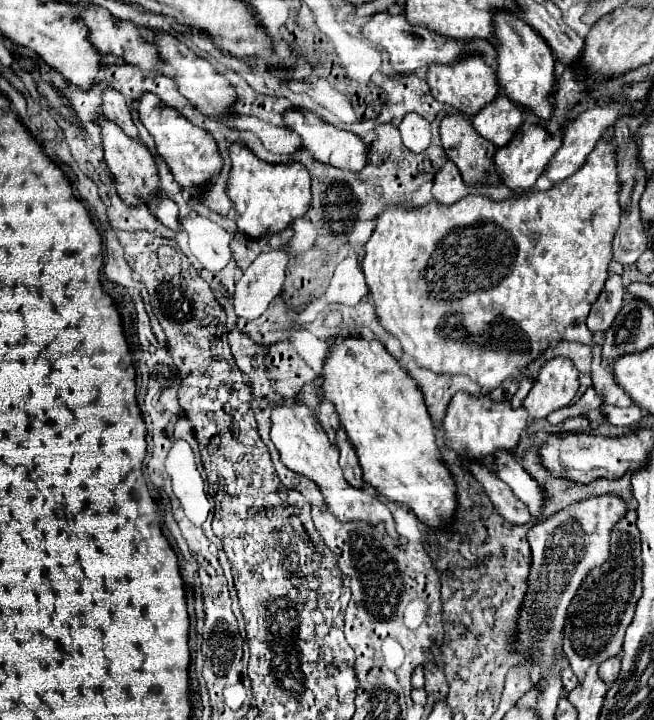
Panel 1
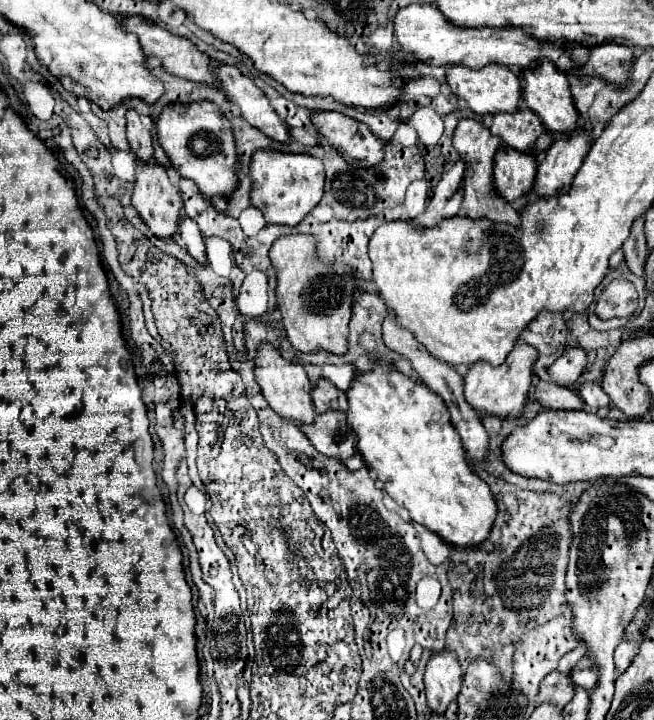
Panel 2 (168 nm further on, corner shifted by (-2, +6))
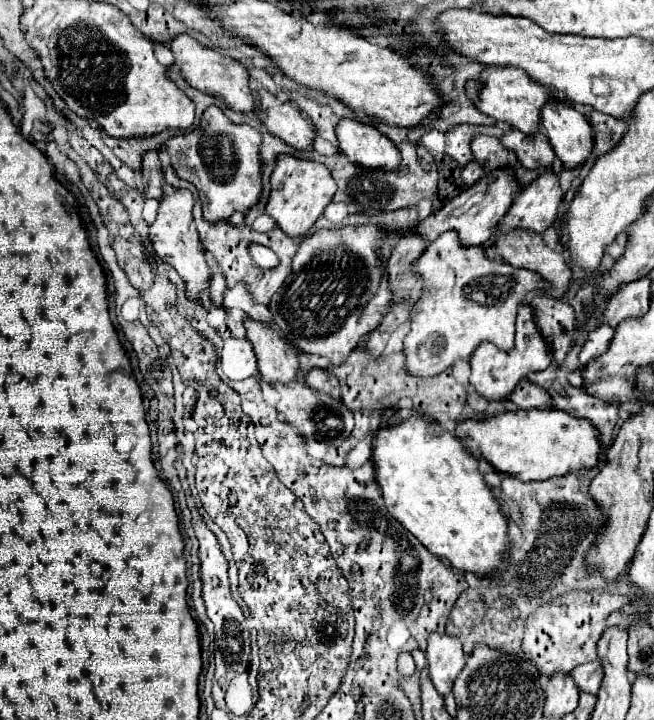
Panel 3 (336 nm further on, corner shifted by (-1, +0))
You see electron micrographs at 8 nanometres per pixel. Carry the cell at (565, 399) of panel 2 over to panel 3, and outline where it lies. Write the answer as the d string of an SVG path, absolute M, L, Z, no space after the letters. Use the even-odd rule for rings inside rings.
M528 379L520 381L518 387L514 389L514 393L510 395L512 403L518 405L520 409L534 409L534 407L552 407L552 397L548 397L548 393L544 393L544 389L540 389L538 385L530 383Z

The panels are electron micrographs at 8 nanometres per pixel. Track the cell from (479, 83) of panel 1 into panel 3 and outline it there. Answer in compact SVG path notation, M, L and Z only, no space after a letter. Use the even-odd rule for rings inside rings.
M486 67L478 79L470 79L466 83L466 95L484 115L504 121L520 129L522 133L536 133L540 125L540 109L550 99L550 91L544 85L532 81L520 69L502 69L502 67Z

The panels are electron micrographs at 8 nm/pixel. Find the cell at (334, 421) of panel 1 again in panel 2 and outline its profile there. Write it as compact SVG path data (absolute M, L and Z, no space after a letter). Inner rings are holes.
M319 377L319 381L315 383L313 391L311 391L311 399L317 411L327 411L327 409L335 409L337 407L337 387L325 379Z

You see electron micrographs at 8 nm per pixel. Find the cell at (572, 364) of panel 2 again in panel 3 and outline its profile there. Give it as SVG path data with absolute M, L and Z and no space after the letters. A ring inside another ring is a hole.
M602 323L602 325L598 327L598 331L592 331L592 333L588 335L582 351L580 351L580 365L584 367L588 361L592 361L592 359L596 359L598 355L602 355L602 353L608 349L612 337L614 337L614 329L612 329L610 325L606 325L606 323Z

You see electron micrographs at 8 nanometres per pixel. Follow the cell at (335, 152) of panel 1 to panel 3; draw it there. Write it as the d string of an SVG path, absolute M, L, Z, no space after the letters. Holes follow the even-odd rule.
M340 119L336 125L340 151L348 161L368 169L392 171L400 165L400 151L376 127L354 119Z

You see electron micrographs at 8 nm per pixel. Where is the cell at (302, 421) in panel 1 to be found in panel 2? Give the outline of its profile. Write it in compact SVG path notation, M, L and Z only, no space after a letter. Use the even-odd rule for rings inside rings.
M261 343L255 353L255 381L261 387L261 393L267 399L267 403L283 419L291 419L295 425L313 421L315 409L311 403L311 383L307 379L305 369L301 367L301 363L297 363L297 359L287 361L287 359L283 359L279 349L275 349L269 343Z

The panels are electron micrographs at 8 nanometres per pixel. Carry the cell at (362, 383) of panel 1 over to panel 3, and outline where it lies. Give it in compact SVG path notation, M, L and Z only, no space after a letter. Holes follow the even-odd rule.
M382 415L382 421L388 425L376 431L374 465L376 481L382 489L382 499L388 513L396 517L396 521L400 521L400 525L404 525L404 529L408 529L426 549L430 549L430 553L452 563L454 569L470 571L480 577L488 575L500 565L500 553L508 549L508 527L492 489L478 471L478 461L466 453L456 435L450 435L436 421L414 415L406 419Z

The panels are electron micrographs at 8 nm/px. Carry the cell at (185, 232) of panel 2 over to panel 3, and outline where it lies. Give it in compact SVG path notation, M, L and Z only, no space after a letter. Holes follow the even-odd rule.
M204 251L204 257L208 261L208 267L212 271L210 279L208 279L208 297L212 301L212 305L220 305L222 307L222 299L224 299L224 291L226 291L226 281L222 281L222 271L220 267L216 265L216 259L210 257L206 251Z

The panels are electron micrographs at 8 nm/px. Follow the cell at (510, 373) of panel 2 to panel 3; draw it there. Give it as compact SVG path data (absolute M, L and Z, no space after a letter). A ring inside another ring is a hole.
M530 303L520 305L518 309L518 319L516 319L516 343L510 351L502 351L492 343L484 343L472 353L470 365L472 365L472 375L470 375L470 385L476 389L478 395L486 397L488 401L504 401L510 397L512 389L526 379L534 371L542 371L552 363L552 355L548 349L548 343L540 337L540 331L532 319L532 309Z

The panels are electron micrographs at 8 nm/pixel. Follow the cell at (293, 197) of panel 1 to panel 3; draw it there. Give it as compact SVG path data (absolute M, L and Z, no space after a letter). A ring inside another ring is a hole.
M290 155L276 157L276 165L270 175L270 185L272 191L266 203L266 215L270 215L276 225L290 237L304 237L336 193L336 183L328 173L326 165L296 159Z

